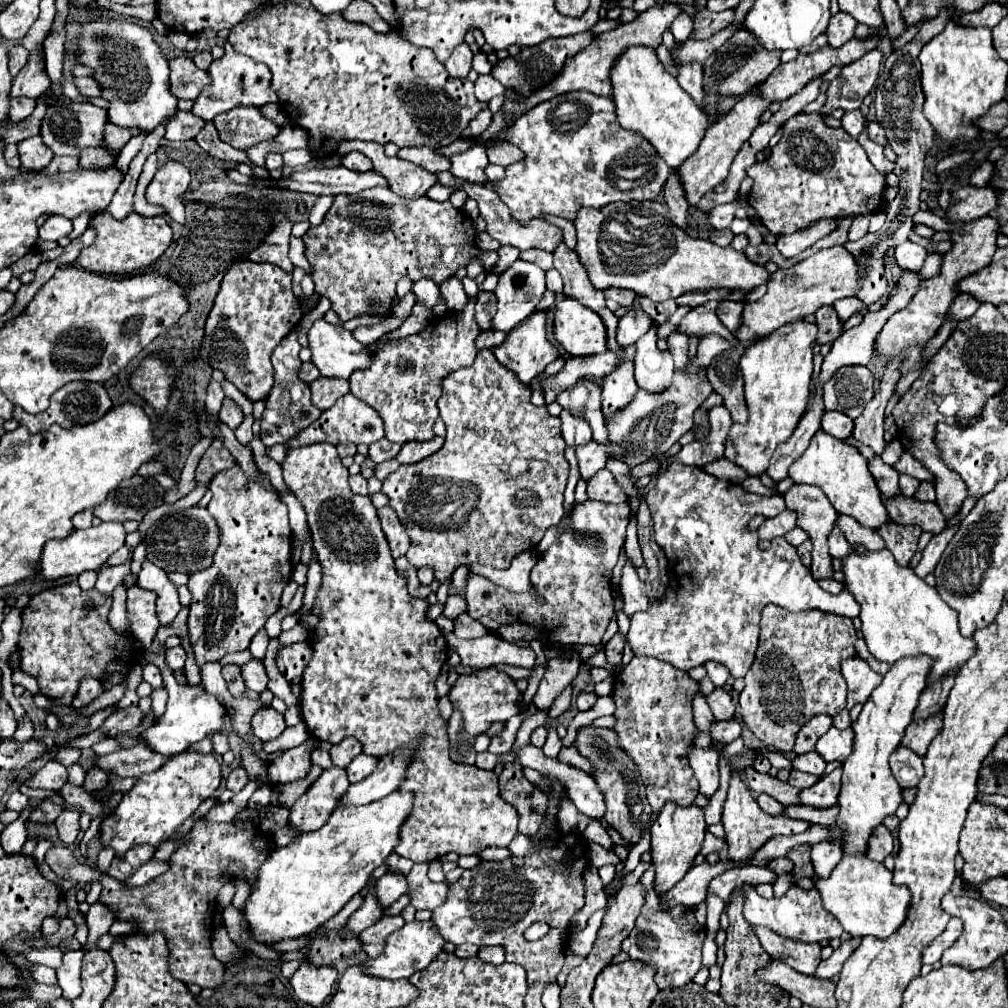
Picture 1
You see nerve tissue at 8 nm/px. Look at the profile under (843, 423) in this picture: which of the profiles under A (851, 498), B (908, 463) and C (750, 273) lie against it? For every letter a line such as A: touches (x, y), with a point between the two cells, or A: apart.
A: touches (831, 434)
B: apart
C: apart

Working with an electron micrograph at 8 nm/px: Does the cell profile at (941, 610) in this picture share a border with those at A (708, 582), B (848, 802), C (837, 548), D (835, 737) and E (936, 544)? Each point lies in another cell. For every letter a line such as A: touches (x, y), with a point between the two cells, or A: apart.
A: touches (854, 600)
B: touches (916, 655)
C: touches (847, 553)
D: apart
E: touches (916, 574)

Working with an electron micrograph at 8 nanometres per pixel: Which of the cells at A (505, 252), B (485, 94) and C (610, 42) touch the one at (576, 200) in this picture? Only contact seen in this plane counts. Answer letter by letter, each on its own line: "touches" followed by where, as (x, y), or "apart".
A: apart
B: apart
C: touches (557, 96)

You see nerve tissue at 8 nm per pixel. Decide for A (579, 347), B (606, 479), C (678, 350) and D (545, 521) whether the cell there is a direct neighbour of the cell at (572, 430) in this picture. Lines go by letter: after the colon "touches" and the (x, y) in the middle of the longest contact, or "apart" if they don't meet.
A: apart
B: apart
C: apart
D: touches (561, 430)

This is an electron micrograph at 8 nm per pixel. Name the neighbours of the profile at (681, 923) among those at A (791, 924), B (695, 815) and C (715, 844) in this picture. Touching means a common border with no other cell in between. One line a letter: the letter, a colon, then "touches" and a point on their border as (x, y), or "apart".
A: apart
B: touches (652, 881)
C: apart

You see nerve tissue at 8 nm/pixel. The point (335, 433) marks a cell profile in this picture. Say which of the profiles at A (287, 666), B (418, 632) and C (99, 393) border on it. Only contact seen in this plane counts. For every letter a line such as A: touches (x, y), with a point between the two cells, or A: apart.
A: apart
B: touches (312, 444)
C: apart

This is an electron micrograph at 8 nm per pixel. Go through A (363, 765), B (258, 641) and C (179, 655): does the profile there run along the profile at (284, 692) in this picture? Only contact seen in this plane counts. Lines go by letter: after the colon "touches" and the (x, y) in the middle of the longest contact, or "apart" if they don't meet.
A: apart
B: touches (266, 649)
C: apart

